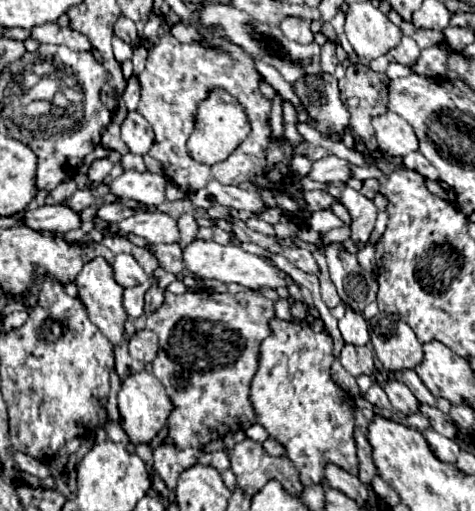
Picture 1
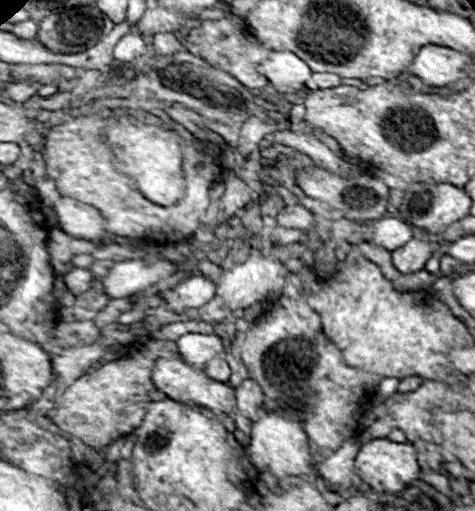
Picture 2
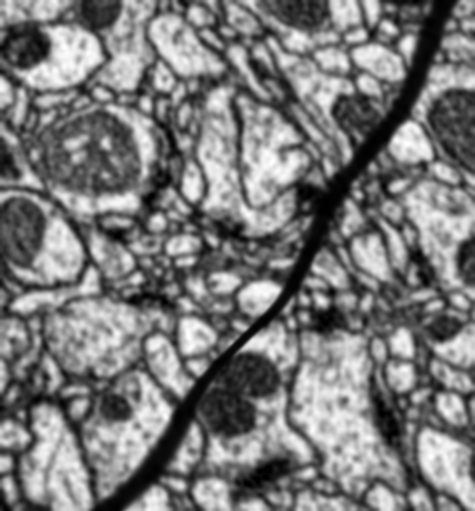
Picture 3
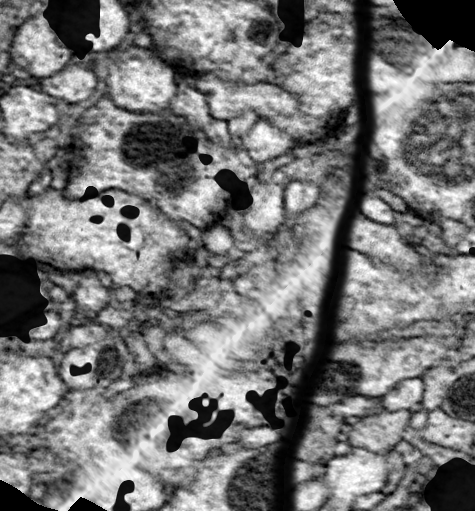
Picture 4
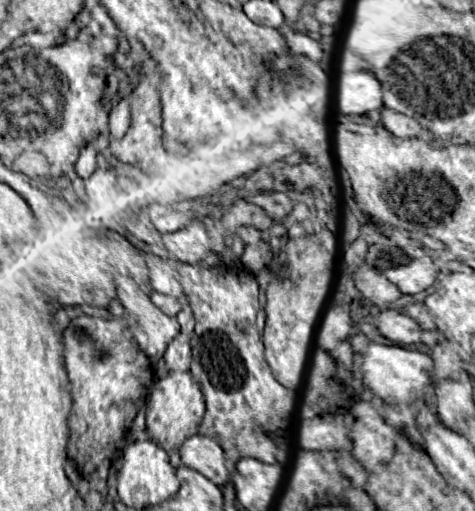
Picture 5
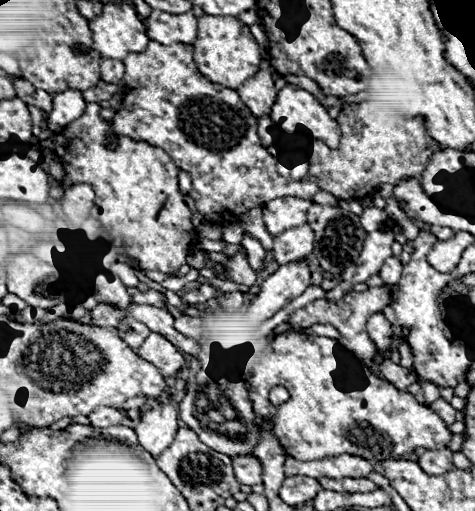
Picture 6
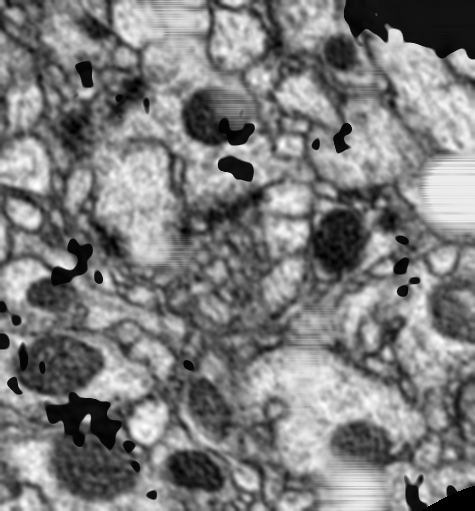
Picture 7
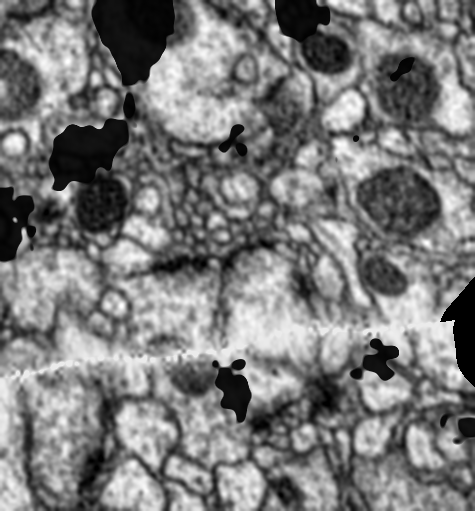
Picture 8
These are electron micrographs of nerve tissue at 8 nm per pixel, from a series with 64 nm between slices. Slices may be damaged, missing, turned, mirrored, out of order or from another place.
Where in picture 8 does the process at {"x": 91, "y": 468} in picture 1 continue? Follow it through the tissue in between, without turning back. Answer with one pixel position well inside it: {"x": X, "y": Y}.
{"x": 132, "y": 488}

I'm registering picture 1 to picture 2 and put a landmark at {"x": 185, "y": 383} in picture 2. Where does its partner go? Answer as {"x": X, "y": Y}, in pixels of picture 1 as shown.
{"x": 98, "y": 296}

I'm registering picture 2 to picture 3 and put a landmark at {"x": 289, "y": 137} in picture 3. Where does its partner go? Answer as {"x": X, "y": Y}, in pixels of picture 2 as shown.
{"x": 146, "y": 128}

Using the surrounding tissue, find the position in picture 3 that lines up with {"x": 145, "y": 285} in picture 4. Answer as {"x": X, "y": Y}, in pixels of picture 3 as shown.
{"x": 360, "y": 334}

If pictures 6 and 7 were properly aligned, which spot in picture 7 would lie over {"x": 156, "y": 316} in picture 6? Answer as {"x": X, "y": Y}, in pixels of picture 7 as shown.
{"x": 146, "y": 314}

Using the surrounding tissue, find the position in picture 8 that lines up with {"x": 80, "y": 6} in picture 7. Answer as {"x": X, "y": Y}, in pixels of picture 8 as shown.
{"x": 288, "y": 510}

